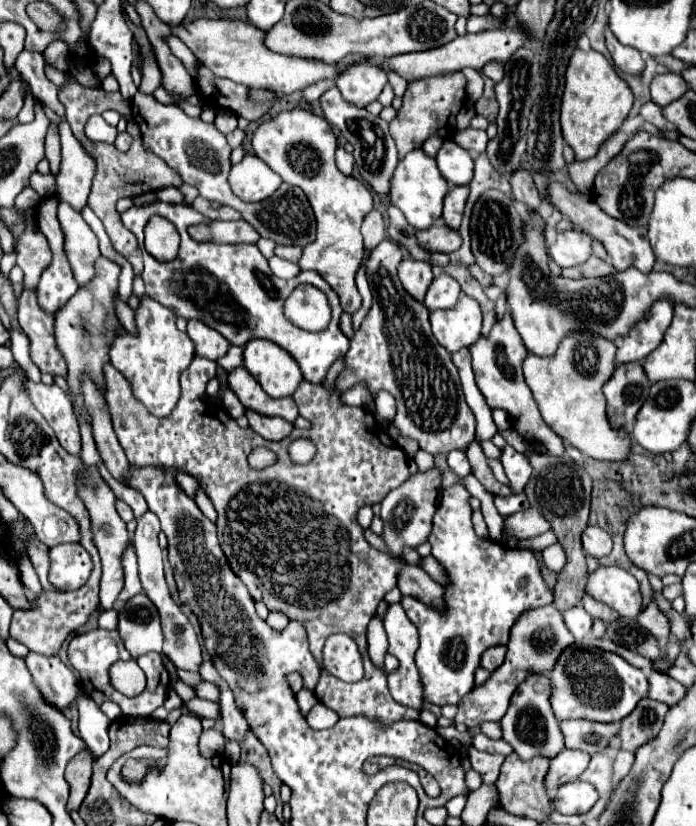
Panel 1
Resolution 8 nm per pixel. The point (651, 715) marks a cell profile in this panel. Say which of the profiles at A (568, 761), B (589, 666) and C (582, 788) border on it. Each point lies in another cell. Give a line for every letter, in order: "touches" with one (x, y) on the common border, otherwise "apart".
A: apart
B: touches (633, 709)
C: apart

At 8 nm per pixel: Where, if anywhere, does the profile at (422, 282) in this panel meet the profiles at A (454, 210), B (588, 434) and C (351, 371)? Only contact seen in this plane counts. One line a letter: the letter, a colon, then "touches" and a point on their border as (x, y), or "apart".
A: apart
B: apart
C: touches (404, 287)

